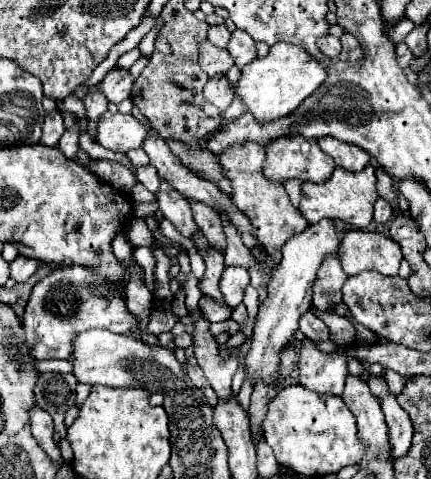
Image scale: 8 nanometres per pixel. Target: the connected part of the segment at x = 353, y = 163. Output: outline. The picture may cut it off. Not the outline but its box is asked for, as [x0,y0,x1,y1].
[318,137,370,171]

